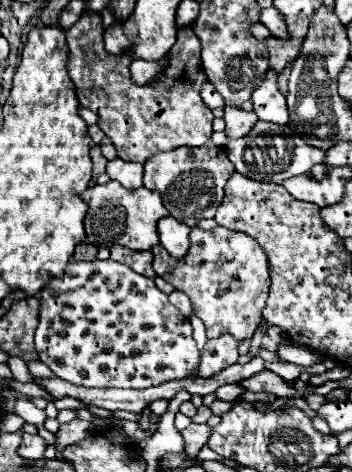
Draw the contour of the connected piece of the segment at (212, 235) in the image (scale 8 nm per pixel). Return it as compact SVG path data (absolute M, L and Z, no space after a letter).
M222 226L210 232L192 228L190 250L184 258L172 258L160 244L152 248L152 254L154 272L190 298L194 314L204 322L210 340L220 334L232 334L240 342L252 338L262 320L270 282L268 256L252 236Z

